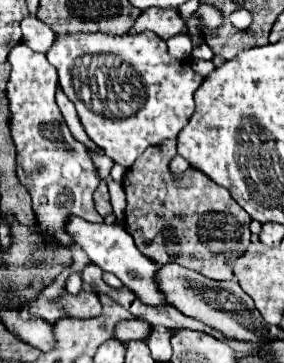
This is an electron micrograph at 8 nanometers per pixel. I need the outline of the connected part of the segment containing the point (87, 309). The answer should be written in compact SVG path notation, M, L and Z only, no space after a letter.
M80 291L80 295L64 293L64 299L60 299L60 305L64 307L64 313L68 317L78 317L78 319L96 317L102 311L102 305L92 291Z

